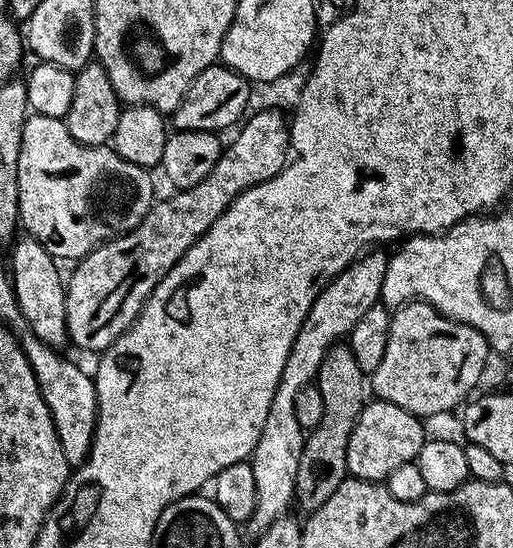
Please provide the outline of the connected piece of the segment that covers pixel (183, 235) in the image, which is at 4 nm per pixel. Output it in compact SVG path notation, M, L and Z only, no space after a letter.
M263 108L260 112L253 112L242 121L241 127L234 133L236 136L232 138L231 145L228 143L224 147L222 154L217 158L217 166L213 166L209 174L198 177L191 188L172 191L172 196L167 196L164 200L163 197L156 199L137 227L123 236L116 236L106 244L100 244L72 267L75 269L72 270L71 276L69 272L65 280L67 339L72 345L76 344L83 352L106 352L109 345L117 342L117 338L121 338L130 330L140 310L147 305L152 290L161 282L161 278L165 278L167 271L207 233L209 226L213 226L213 222L217 222L217 218L225 214L228 206L245 190L261 182L269 182L269 178L273 178L287 167L291 147L288 117L282 116L275 108Z

